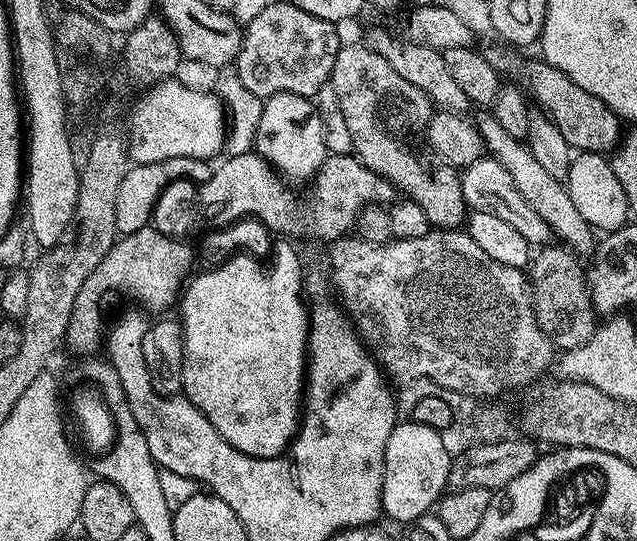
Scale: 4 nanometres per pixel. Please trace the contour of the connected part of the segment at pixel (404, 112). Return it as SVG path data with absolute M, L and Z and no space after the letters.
M365 44L340 45L329 85L337 92L341 113L345 115L345 124L349 124L349 136L353 136L354 153L359 161L365 164L365 168L369 168L377 176L389 180L395 185L396 191L400 195L421 204L421 208L425 208L425 216L429 216L432 227L462 227L468 217L469 207L466 200L463 199L459 174L446 164L431 166L432 159L423 158L422 152L414 146L414 134L418 130L420 133L426 127L433 113L433 104L423 95L421 88L409 84L409 80L401 80L401 75L393 72L393 68L389 68L389 60L377 56L377 52L373 52Z

